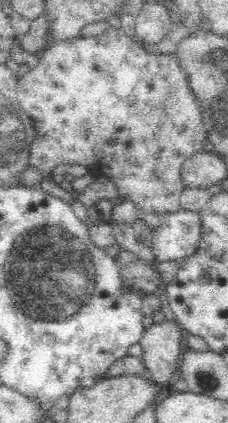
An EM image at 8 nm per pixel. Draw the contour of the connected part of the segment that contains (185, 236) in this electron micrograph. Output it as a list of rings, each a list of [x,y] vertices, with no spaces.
[[[180,209],[166,214],[164,221],[153,229],[151,252],[158,262],[180,263],[197,251],[201,233],[199,212]]]

